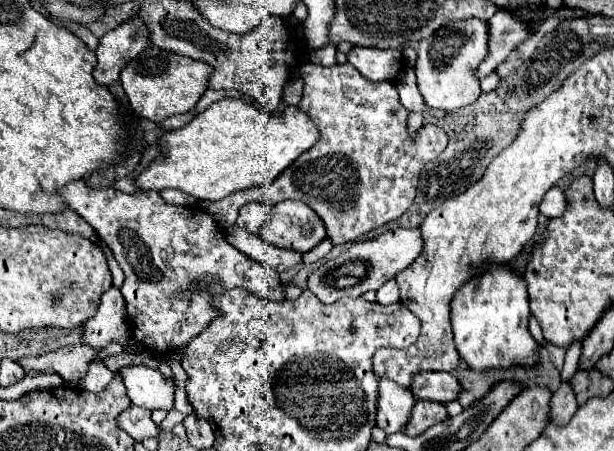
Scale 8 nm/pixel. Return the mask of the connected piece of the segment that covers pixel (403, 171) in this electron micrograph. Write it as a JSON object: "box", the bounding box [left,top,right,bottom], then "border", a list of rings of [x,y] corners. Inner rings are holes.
{"box":[204,63,448,245],"border":[[[306,63],[300,67],[300,77],[304,79],[304,95],[298,105],[300,111],[306,111],[306,115],[314,121],[318,127],[318,141],[312,149],[304,151],[278,179],[274,179],[268,185],[234,191],[232,195],[220,199],[220,201],[206,201],[204,209],[218,221],[222,227],[230,227],[236,223],[236,213],[242,209],[248,201],[262,201],[274,207],[280,201],[292,199],[292,201],[304,201],[308,203],[320,219],[326,223],[328,237],[334,245],[344,245],[348,241],[354,241],[356,237],[382,227],[388,221],[398,219],[414,201],[416,185],[420,171],[426,167],[426,163],[434,161],[448,143],[448,137],[442,127],[436,125],[422,125],[416,135],[408,133],[408,109],[400,103],[394,83],[390,81],[370,81],[362,77],[350,63],[334,65],[334,67],[322,67],[314,63]]]}

